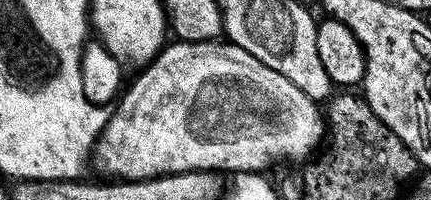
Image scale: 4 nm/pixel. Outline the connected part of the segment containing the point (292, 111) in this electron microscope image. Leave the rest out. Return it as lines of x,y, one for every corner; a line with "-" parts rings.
174,40
138,72
141,74
130,85
128,82
116,102
117,110
112,110
95,146
95,157
105,164
106,171
113,176
110,178
148,181
150,177
171,173
219,169
226,169
230,175
261,173
269,171
265,169
271,168
276,161
304,162
322,148
327,126
318,102
299,91
287,75
271,71
271,67
259,63
259,59
243,51
243,47
221,44

